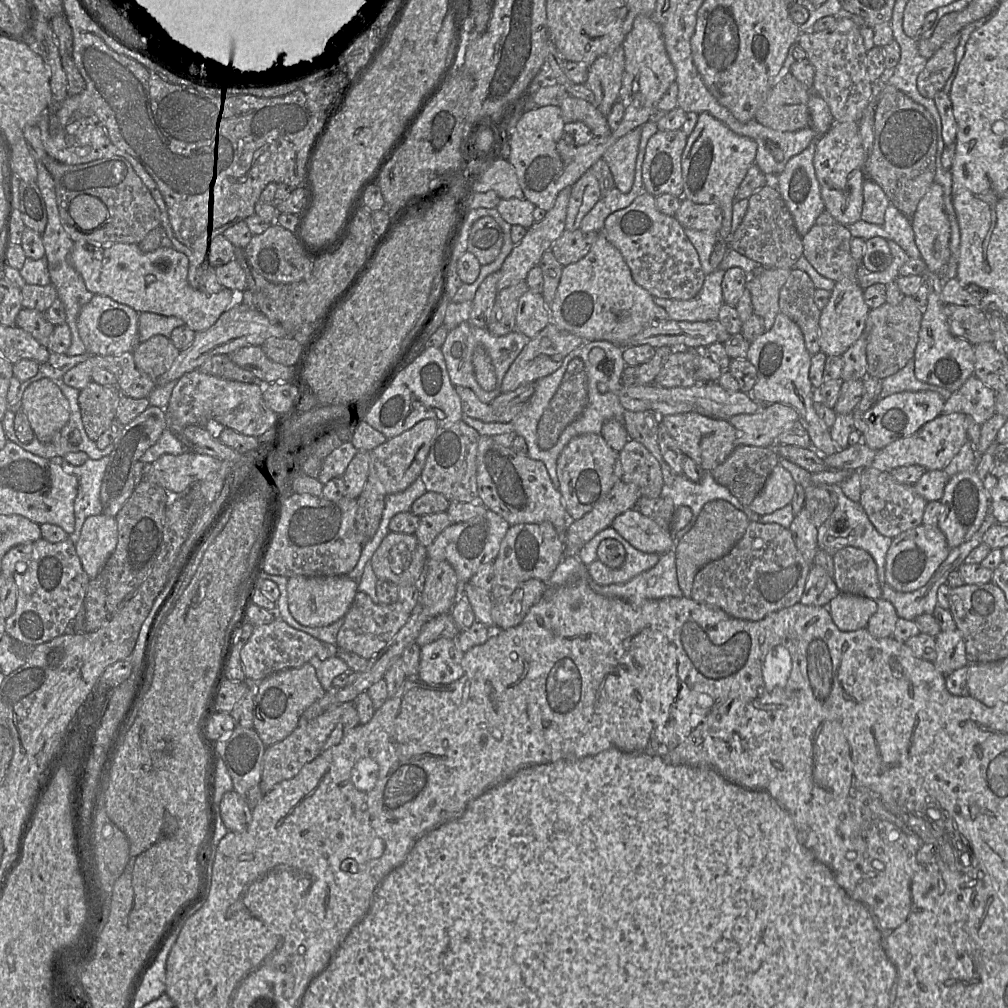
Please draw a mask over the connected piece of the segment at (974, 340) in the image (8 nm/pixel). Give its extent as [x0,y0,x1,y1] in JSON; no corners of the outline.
[946,305,993,346]

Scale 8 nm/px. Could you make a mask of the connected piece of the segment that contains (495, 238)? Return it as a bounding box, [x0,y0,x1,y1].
[467,216,503,265]

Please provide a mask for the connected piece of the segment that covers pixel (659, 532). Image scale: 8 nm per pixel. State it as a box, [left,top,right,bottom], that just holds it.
[611,508,675,554]

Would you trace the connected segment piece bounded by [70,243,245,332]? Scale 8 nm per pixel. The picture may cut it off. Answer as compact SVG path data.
M74 243L70 264L82 276L91 293L108 296L138 313L152 312L179 317L195 332L209 329L224 312L245 302L244 293L240 291L225 288L218 293L207 294L191 287L187 279L188 258L173 247L143 252L138 244L133 243Z

